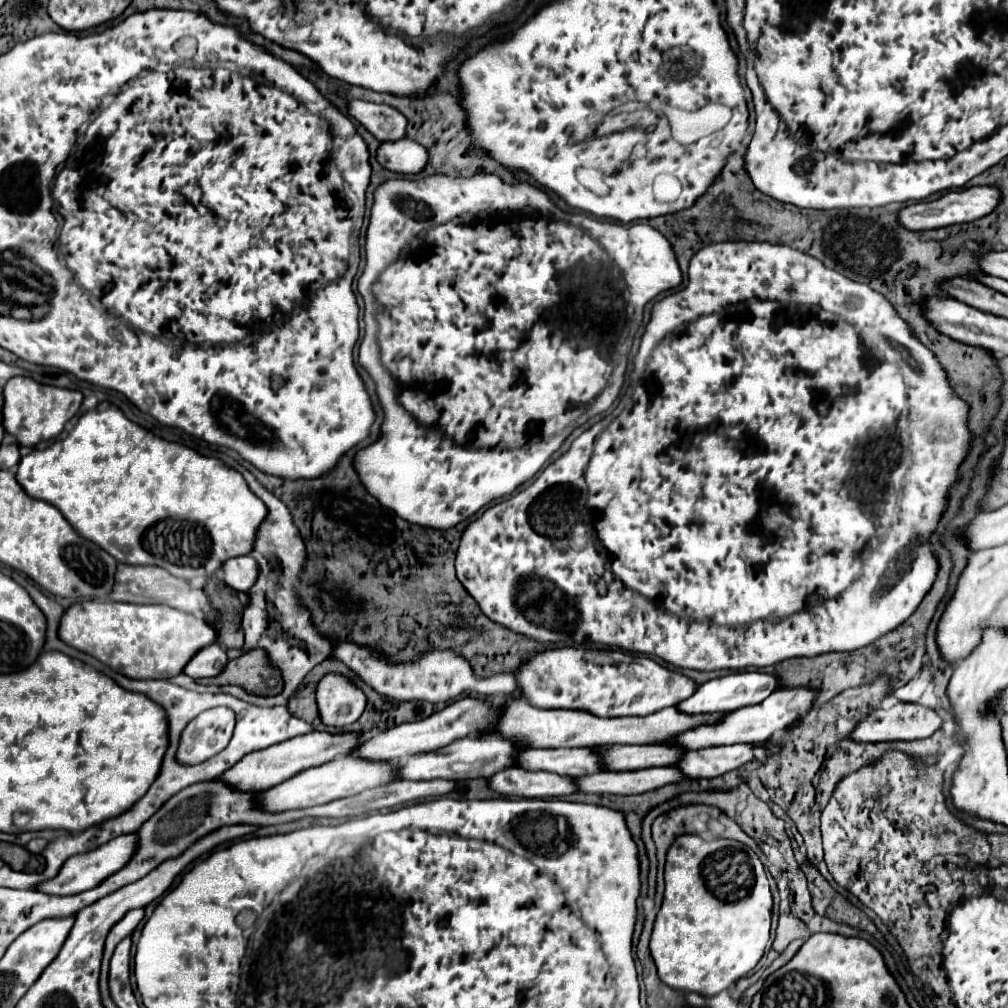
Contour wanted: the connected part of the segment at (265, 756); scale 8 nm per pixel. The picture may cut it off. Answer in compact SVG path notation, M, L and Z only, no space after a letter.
M313 730L309 734L285 740L281 744L269 746L265 750L257 750L247 754L243 760L239 760L233 768L229 768L221 780L225 780L227 784L231 784L237 790L267 790L273 788L285 780L289 780L291 776L295 776L297 772L303 772L305 768L313 768L313 766L321 766L337 756L347 756L353 754L355 748L359 748L359 744L363 742L363 734L361 732L341 732L341 734L331 734L331 732L319 732Z

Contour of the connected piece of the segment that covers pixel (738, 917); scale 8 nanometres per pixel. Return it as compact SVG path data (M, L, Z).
M679 836L665 864L665 898L651 934L651 956L665 984L681 992L715 996L747 976L761 960L769 942L773 894L759 856L745 844L725 838L705 840L701 836Z

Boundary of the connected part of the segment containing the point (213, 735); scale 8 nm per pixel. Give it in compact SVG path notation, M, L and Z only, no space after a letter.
M213 708L201 712L181 734L176 758L183 764L201 764L221 752L233 734L235 712L231 708Z

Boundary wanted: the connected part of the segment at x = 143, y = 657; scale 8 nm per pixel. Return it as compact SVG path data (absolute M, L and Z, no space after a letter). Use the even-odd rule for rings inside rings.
M77 602L69 610L65 610L61 624L59 624L59 638L97 658L99 662L107 664L115 672L121 672L129 678L173 678L183 672L187 662L205 646L213 644L217 632L201 618L173 610L169 606L139 606L139 604L125 604L125 602Z

